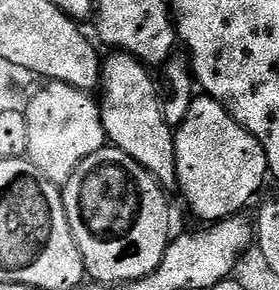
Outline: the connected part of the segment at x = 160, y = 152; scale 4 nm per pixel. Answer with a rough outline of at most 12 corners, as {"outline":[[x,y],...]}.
{"outline":[[132,55],[102,63],[106,140],[178,184],[160,89]]}

